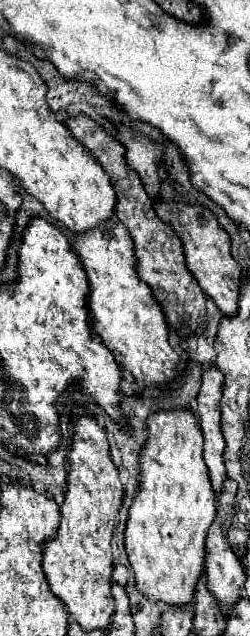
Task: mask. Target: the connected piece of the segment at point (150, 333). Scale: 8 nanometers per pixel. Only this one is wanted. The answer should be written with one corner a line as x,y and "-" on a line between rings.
108,219
88,233
74,235
72,249
88,277
88,305
94,317
94,331
112,351
118,365
128,369
140,385
162,385
174,379
180,357
168,343
168,327
152,289
138,279
134,269
132,237
118,219

